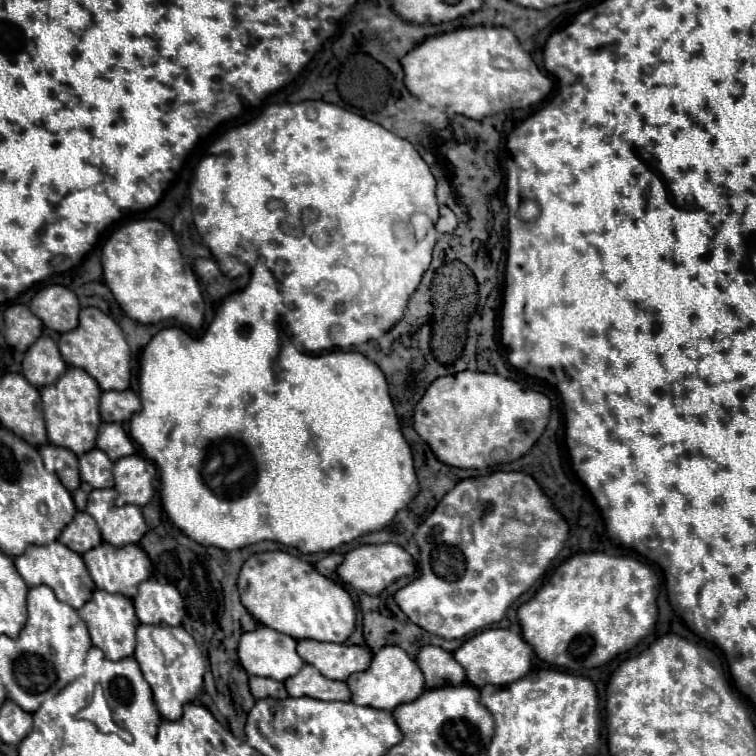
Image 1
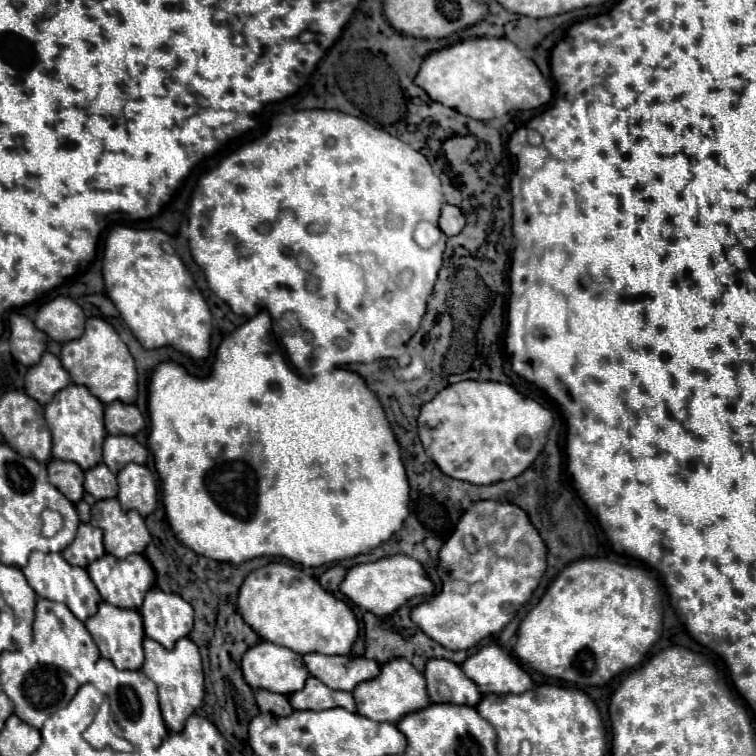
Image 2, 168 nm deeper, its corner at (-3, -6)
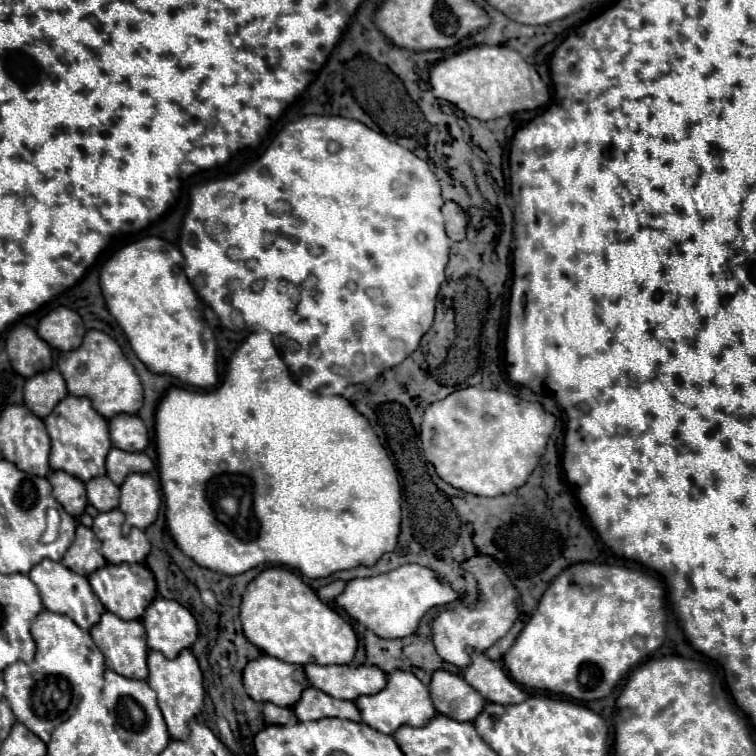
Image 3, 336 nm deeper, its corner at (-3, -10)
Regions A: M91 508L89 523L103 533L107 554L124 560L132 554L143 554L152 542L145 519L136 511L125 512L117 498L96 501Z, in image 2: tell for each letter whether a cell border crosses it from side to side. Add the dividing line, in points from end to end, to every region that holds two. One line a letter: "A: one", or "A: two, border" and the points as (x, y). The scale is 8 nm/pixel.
A: one

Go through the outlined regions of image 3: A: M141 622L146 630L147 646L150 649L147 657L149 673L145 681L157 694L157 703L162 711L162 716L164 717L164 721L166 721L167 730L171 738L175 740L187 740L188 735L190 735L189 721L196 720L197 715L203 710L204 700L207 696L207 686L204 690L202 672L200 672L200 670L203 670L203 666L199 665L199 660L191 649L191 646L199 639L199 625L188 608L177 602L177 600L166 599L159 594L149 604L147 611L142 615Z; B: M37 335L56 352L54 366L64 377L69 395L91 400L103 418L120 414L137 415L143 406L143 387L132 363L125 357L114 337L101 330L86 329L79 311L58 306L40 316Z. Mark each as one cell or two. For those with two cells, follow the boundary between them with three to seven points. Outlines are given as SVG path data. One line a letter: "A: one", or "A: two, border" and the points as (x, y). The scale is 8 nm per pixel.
A: two, border (190, 649), (184, 648), (174, 658), (169, 658), (160, 651), (150, 650)
B: two, border (87, 329), (81, 343), (77, 347), (56, 352)

